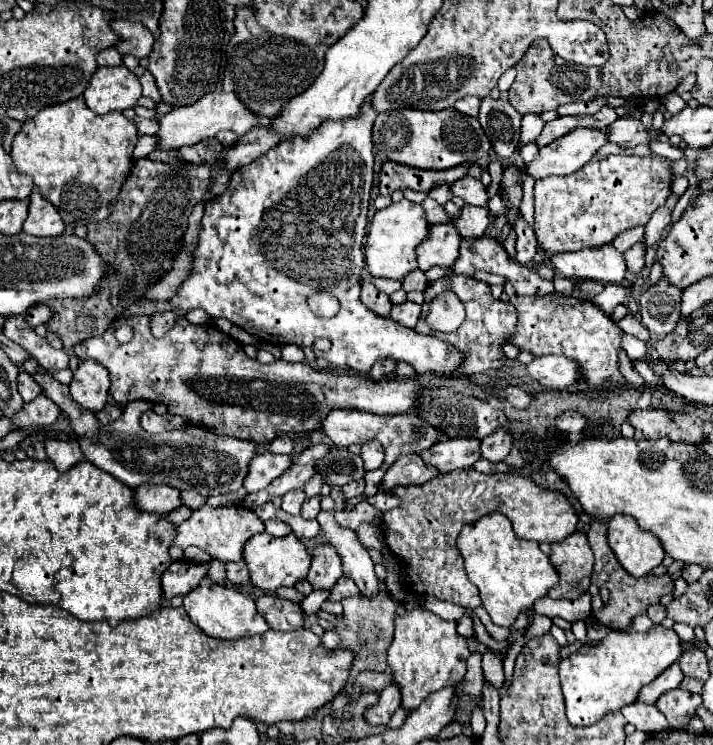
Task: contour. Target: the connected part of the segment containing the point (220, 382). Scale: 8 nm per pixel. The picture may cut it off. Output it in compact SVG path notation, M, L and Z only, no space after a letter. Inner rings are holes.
M133 316L127 318L127 324L135 330L135 336L127 344L119 344L113 336L113 330L107 330L103 336L89 338L81 344L77 344L73 350L79 356L79 360L97 360L101 362L109 374L111 374L111 390L109 394L117 404L127 404L133 400L147 400L147 402L161 402L167 406L169 414L177 414L187 418L191 424L201 426L209 432L215 432L219 436L235 436L241 440L255 442L257 446L269 444L279 432L311 432L317 430L317 424L321 422L321 416L329 414L333 408L345 408L345 410L365 410L373 414L403 414L409 410L409 404L413 404L413 392L421 384L447 384L455 392L471 394L475 398L483 398L483 390L467 380L461 378L461 382L455 380L437 380L433 376L421 376L417 380L387 380L387 382L373 382L371 378L363 376L347 376L347 374L333 374L333 372L319 372L311 368L305 362L283 362L277 360L273 364L261 364L259 360L247 358L243 348L225 332L217 330L213 324L195 326L189 324L183 316L175 320L175 326L163 336L153 338L149 330L149 316Z

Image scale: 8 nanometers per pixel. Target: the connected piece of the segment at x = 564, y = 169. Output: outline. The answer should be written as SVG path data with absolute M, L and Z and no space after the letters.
M577 130L553 144L547 144L539 150L533 162L523 166L523 174L541 180L545 176L565 176L583 168L593 154L605 144L605 130L589 132Z

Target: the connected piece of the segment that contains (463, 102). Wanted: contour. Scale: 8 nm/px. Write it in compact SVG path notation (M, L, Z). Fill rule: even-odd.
M465 96L465 98L457 100L455 108L457 108L459 112L463 112L463 114L477 116L477 112L479 112L479 104L481 104L481 100L479 100L477 96Z

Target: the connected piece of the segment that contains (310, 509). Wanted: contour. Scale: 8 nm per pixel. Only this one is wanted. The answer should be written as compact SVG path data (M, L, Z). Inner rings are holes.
M313 496L313 498L307 498L307 500L305 500L305 504L303 504L303 508L301 508L301 516L307 518L307 520L311 520L311 518L317 516L319 510L321 510L321 508L319 508L319 496Z

